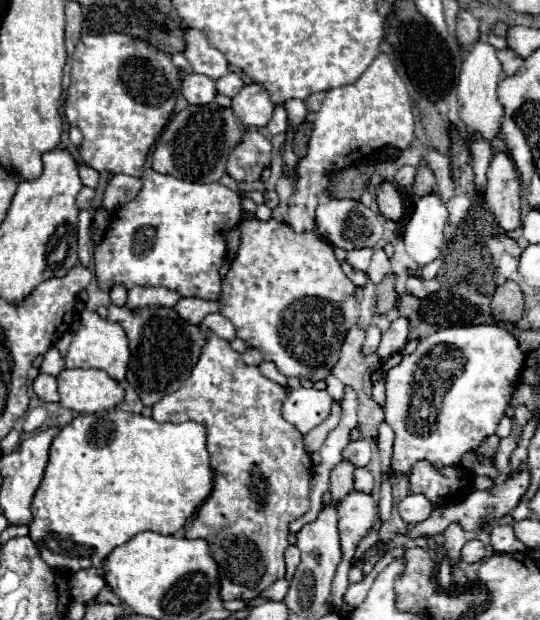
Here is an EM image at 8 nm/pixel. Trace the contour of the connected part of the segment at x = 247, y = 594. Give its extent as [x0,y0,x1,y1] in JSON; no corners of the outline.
[152,326,312,600]

